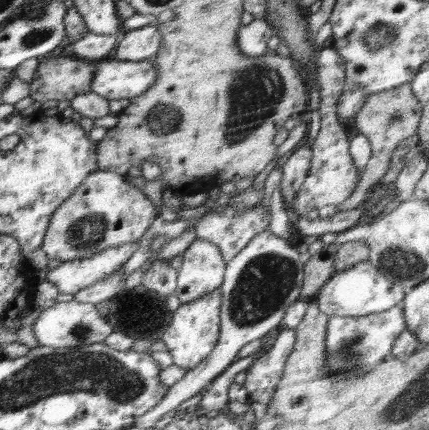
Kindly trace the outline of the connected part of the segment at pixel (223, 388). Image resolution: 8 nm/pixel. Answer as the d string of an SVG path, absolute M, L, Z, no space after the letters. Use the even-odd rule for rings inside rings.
M261 351L252 353L243 359L239 359L233 362L208 388L202 395L202 399L199 405L206 411L221 411L225 405L230 404L228 399L229 387L235 379L237 373L246 370L248 367L252 367L254 360L259 358Z

